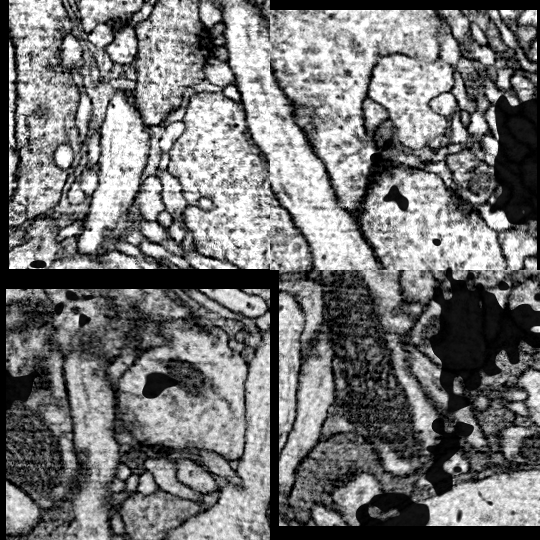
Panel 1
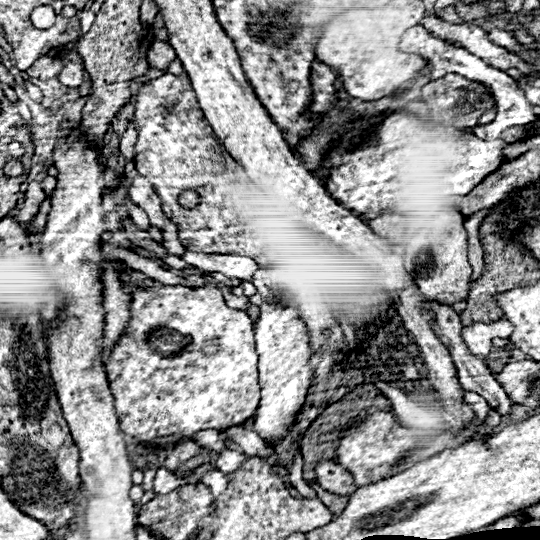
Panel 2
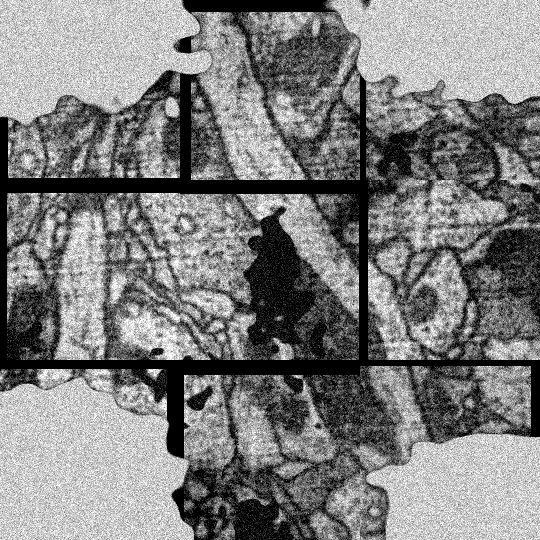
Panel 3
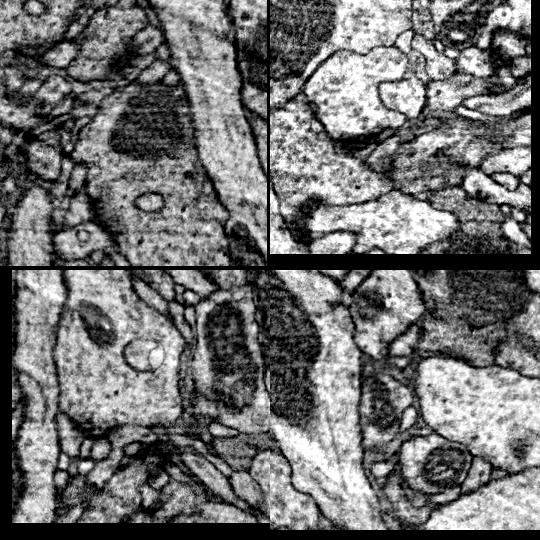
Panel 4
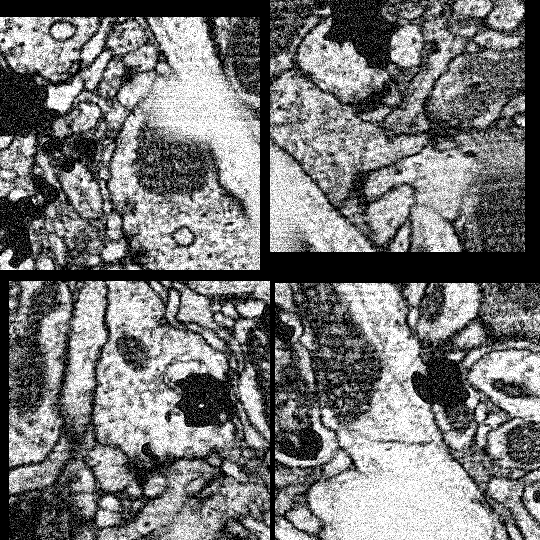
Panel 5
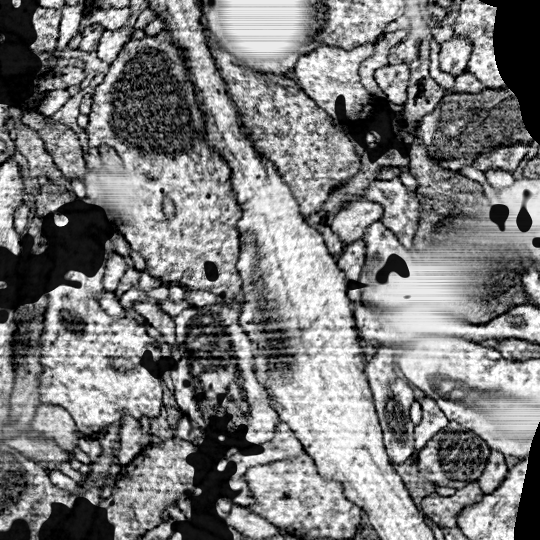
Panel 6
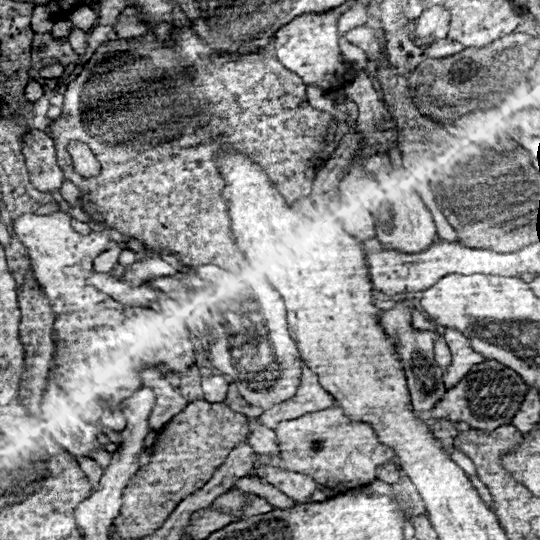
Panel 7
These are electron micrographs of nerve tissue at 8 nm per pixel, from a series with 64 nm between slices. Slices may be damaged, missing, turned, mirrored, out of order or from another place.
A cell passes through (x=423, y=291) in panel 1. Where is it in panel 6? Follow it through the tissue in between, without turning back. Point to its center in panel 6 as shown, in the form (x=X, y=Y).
(x=350, y=224)

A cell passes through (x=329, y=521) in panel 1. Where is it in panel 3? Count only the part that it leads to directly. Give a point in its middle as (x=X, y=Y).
(x=330, y=532)

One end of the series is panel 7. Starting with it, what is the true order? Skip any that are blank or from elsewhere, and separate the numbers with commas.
7, 6, 5, 4, 3, 2, 1

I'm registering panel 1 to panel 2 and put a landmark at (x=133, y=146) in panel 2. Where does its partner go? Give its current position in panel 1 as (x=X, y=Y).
(x=168, y=148)

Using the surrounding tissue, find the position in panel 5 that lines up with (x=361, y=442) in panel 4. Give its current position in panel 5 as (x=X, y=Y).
(x=444, y=435)

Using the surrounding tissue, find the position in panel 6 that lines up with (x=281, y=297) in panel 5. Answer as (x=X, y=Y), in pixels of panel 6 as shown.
(x=225, y=282)

